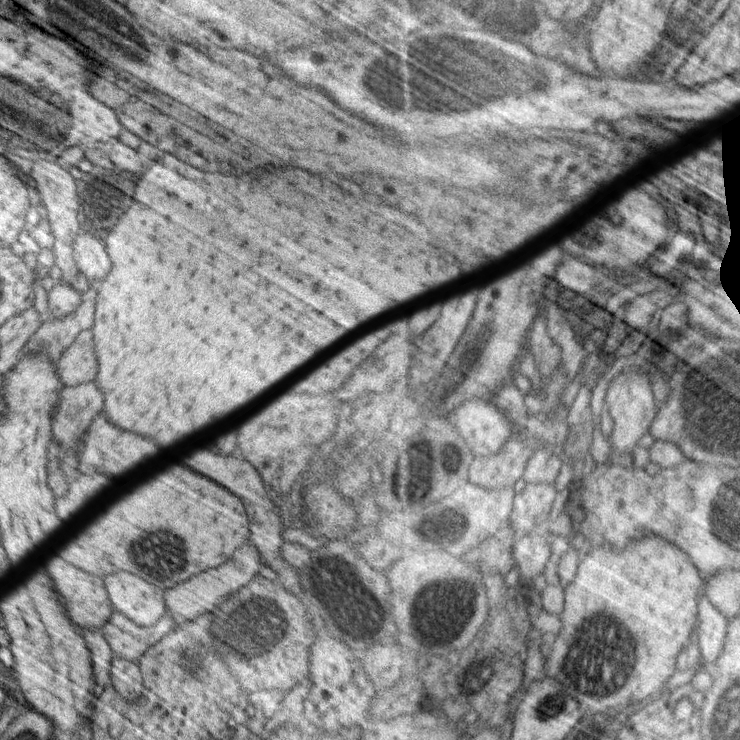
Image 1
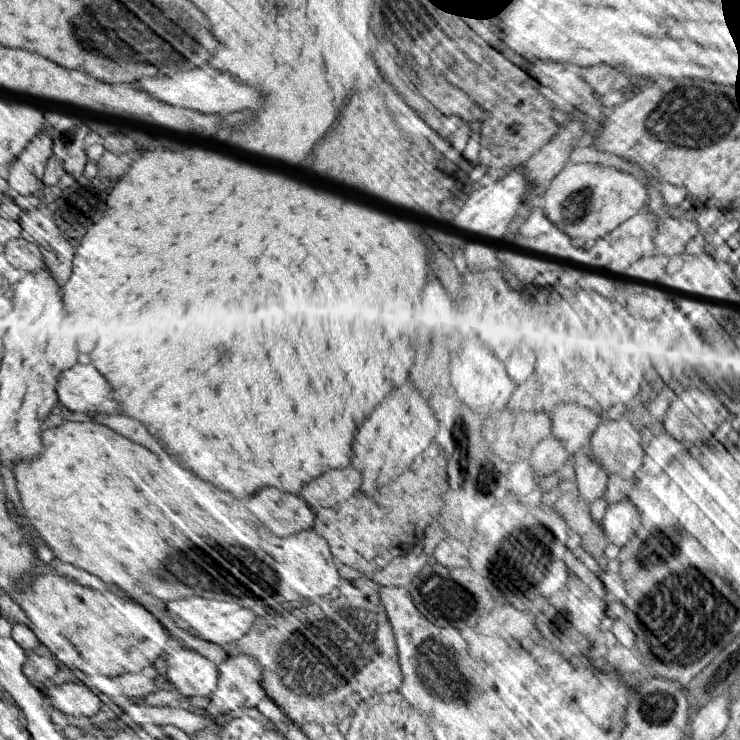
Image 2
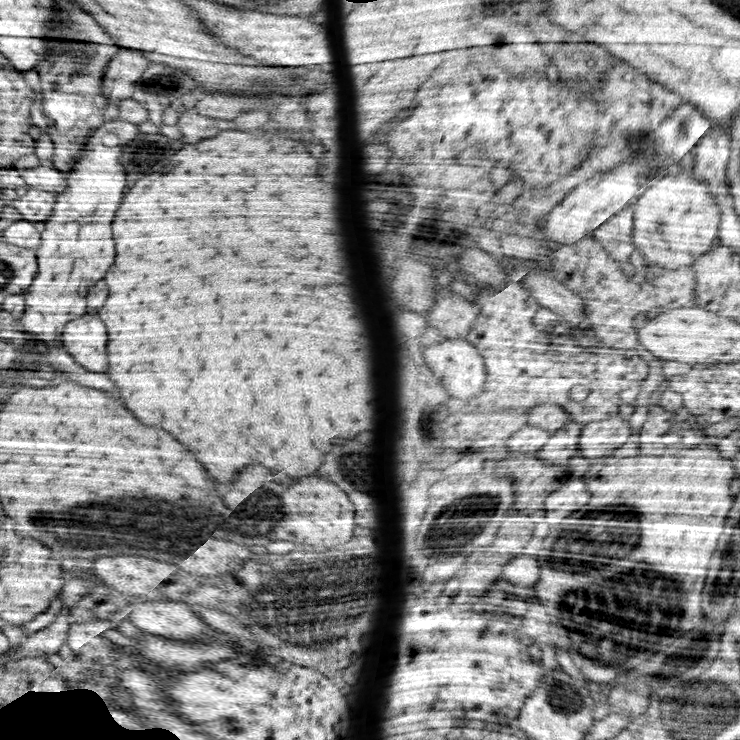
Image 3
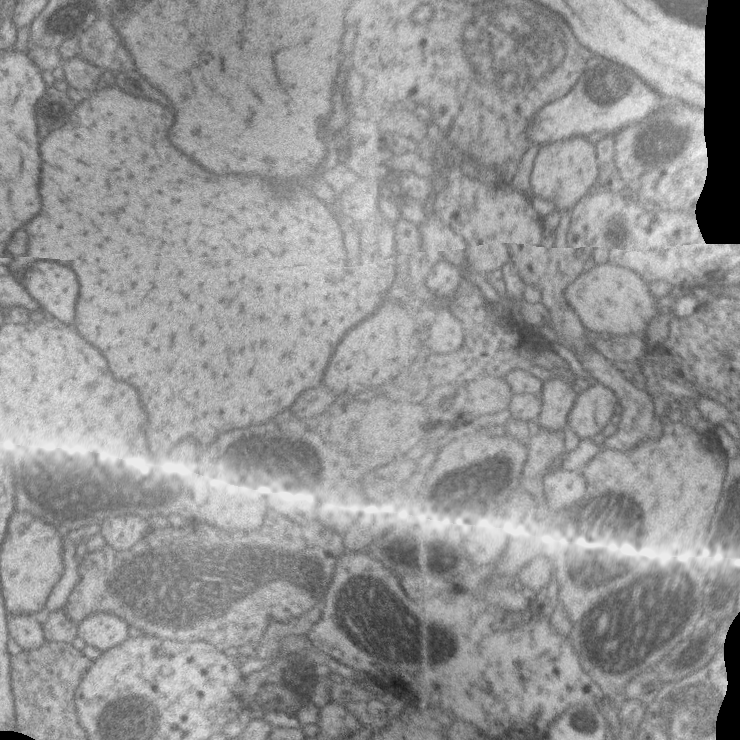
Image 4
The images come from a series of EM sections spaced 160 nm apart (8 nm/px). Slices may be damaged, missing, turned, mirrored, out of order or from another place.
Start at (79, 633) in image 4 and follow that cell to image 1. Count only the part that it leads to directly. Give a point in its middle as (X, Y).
(125, 639)

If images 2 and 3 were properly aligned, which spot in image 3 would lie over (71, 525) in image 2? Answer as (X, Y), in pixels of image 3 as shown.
(42, 489)

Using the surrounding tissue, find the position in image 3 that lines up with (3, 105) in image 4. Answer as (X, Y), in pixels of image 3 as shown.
(99, 145)

